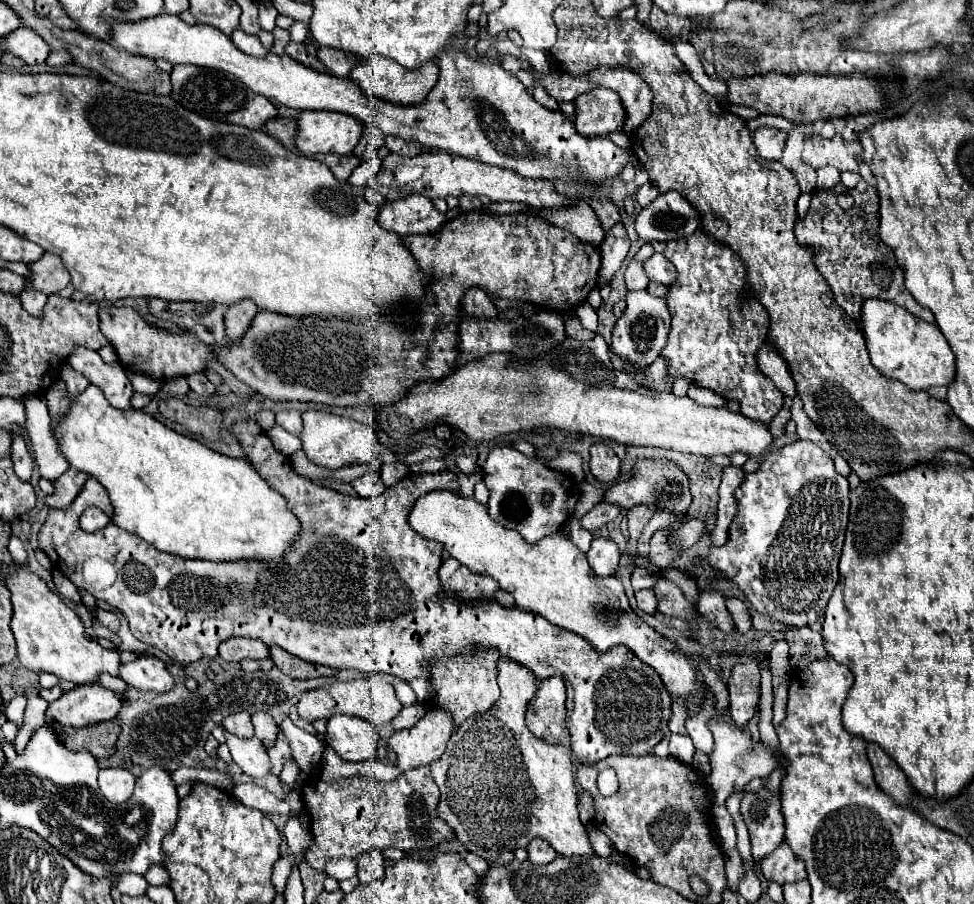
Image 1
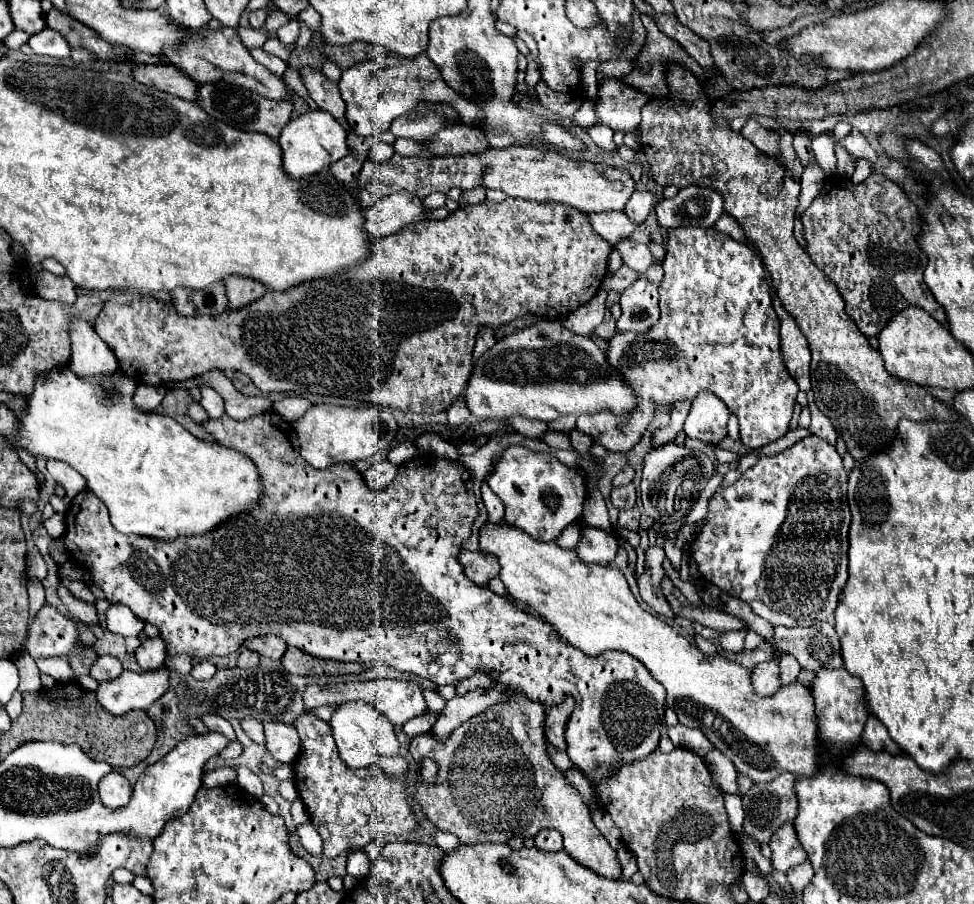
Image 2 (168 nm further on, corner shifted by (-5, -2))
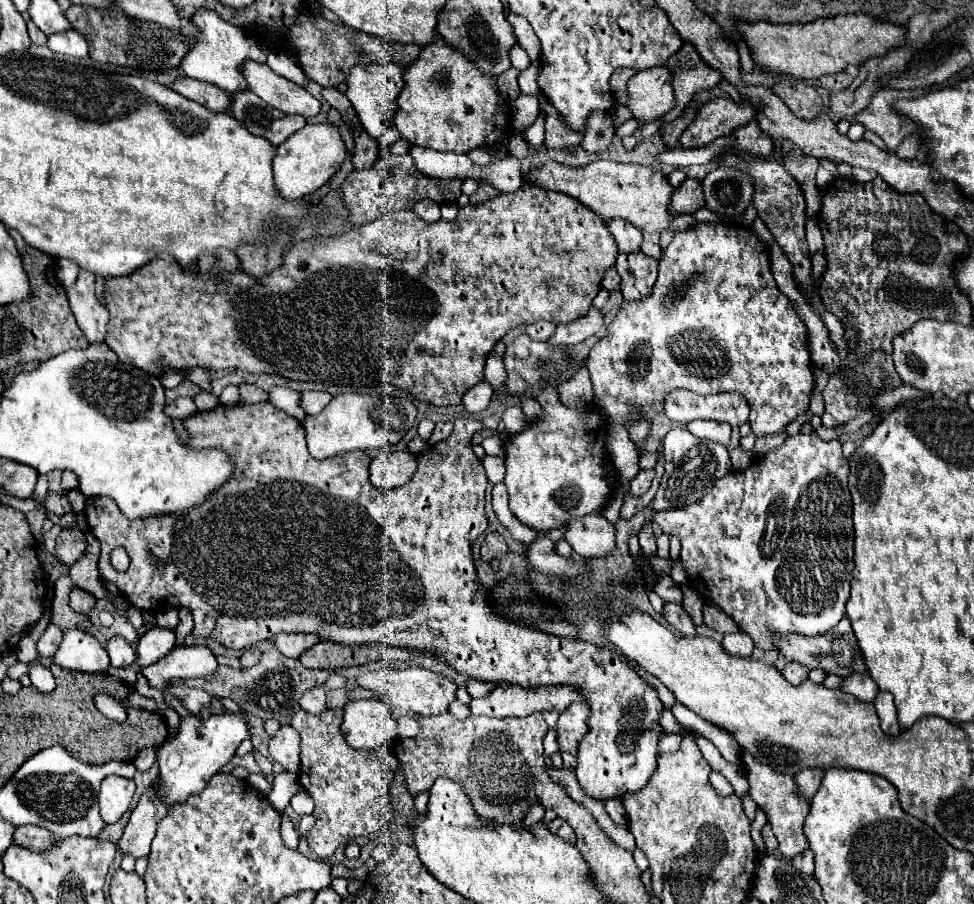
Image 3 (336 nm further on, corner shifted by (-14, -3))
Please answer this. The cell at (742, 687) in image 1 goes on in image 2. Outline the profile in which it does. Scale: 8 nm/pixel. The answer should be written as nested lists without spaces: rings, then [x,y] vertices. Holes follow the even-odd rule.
[[[777,661],[759,663],[751,669],[751,685],[759,695],[771,695],[779,691],[779,667]]]

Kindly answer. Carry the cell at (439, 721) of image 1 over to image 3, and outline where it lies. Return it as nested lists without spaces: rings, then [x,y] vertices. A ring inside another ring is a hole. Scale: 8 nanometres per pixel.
[[[508,684],[508,686],[498,686],[492,692],[488,692],[482,698],[474,698],[470,702],[470,712],[472,716],[492,716],[492,718],[522,718],[522,716],[530,716],[532,712],[546,712],[546,710],[554,710],[554,712],[564,712],[566,706],[570,706],[572,702],[582,702],[584,696],[580,694],[580,688],[562,684],[562,686],[538,686],[538,688],[522,688],[518,684]]]

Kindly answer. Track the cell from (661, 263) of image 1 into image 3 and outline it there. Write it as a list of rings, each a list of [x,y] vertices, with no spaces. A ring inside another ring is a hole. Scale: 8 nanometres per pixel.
[[[620,218],[608,220],[606,222],[610,234],[614,236],[618,250],[620,252],[632,252],[632,250],[640,250],[640,242],[642,242],[642,232],[636,230],[630,222],[624,222]]]

